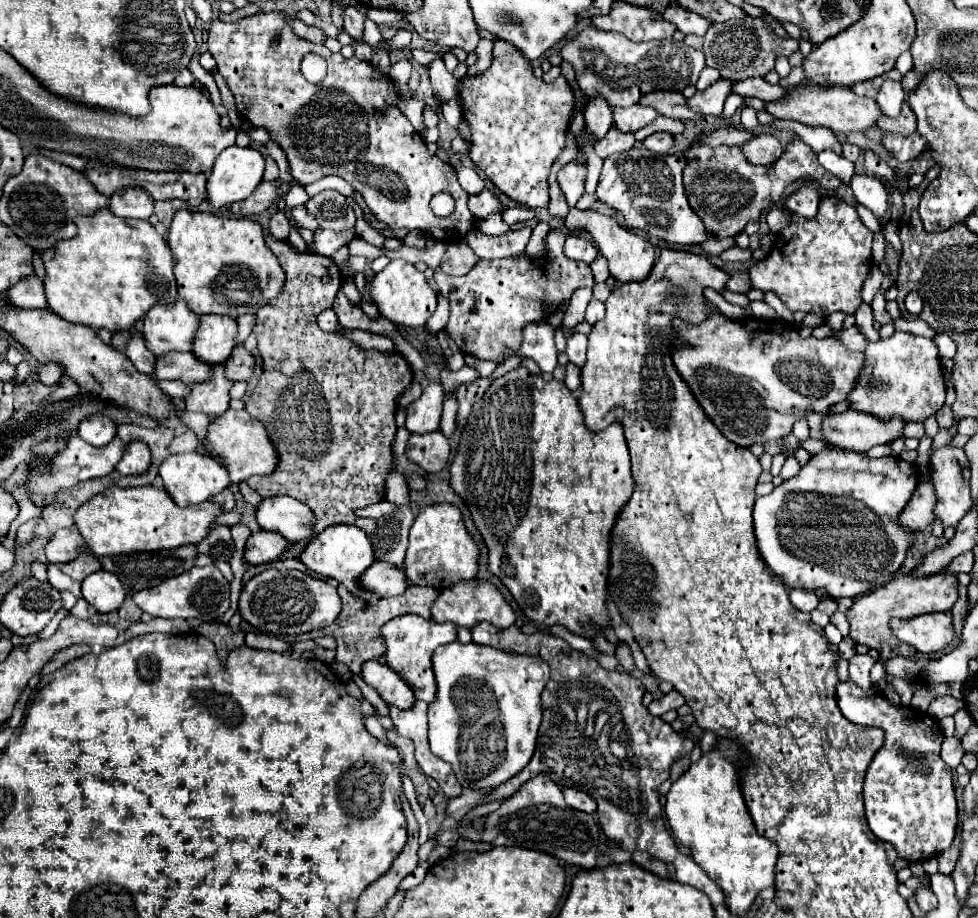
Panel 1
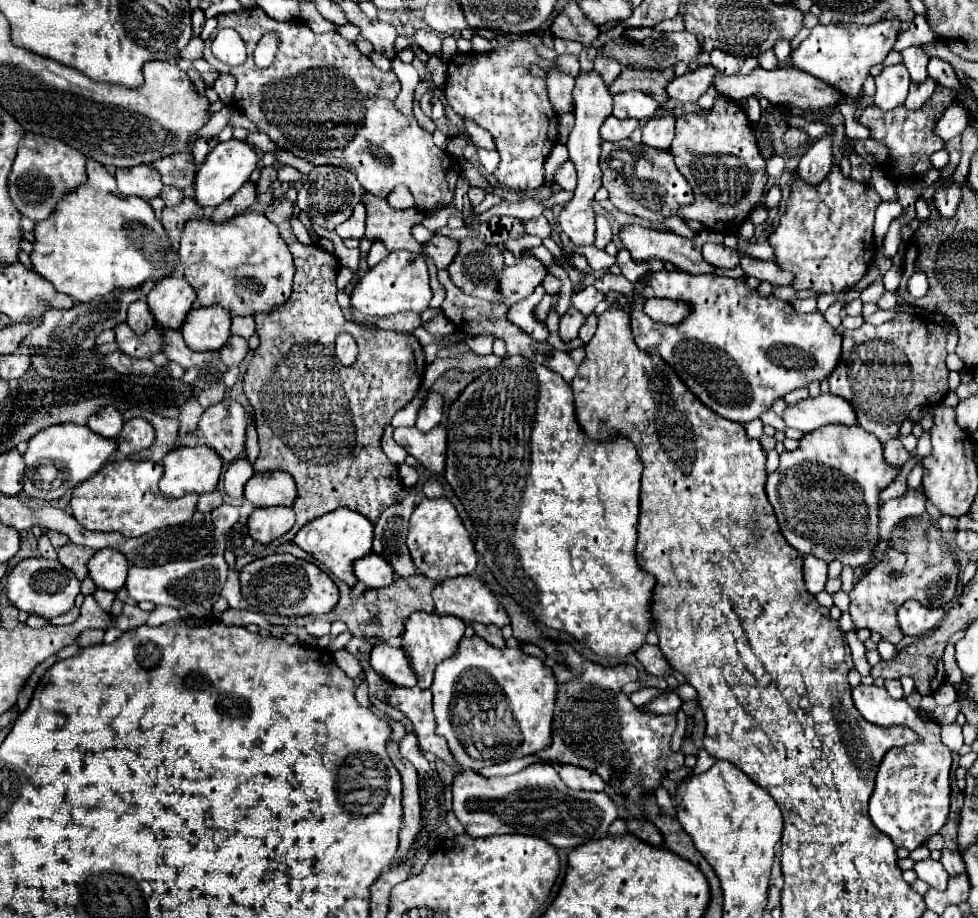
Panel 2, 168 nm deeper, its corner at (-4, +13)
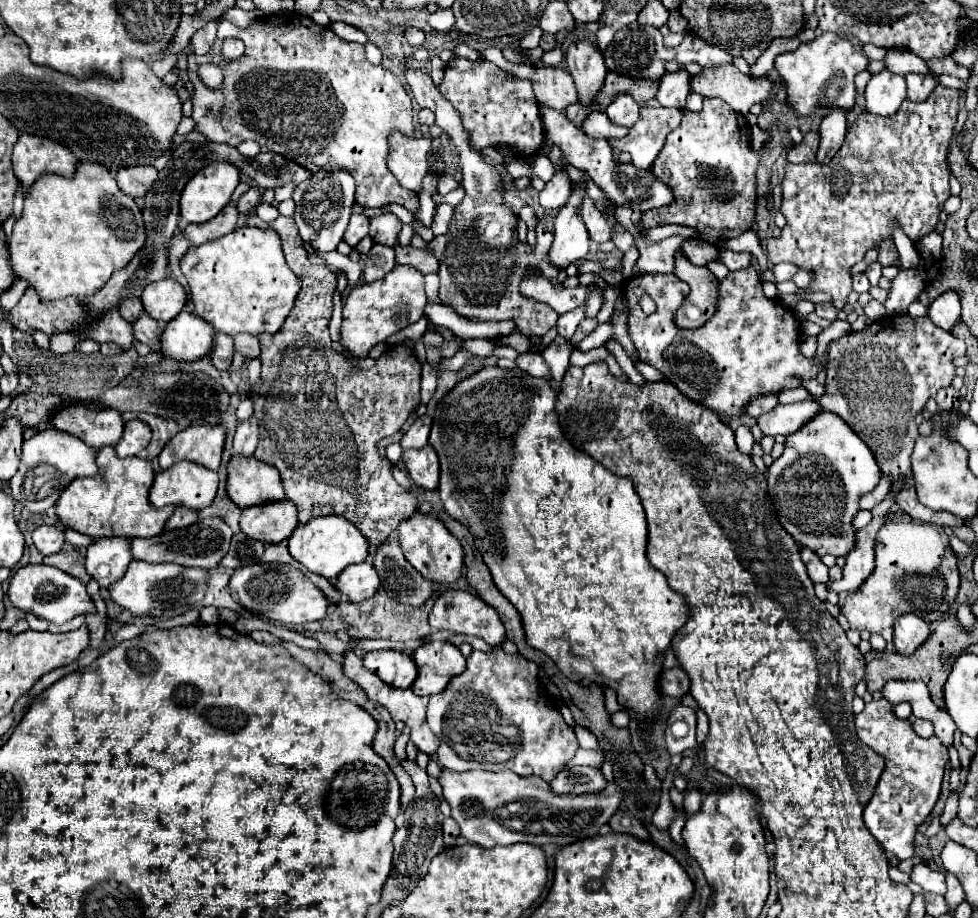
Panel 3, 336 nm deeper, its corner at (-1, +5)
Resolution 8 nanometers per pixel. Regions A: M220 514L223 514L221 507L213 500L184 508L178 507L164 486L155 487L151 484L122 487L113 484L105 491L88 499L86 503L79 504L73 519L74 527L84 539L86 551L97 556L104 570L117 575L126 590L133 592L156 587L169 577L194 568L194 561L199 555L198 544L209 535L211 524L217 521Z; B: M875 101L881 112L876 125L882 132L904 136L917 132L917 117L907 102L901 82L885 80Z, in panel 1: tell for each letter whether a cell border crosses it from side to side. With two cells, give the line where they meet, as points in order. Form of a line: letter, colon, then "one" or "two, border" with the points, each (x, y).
A: two, border (197, 544), (190, 542), (160, 550), (144, 550), (97, 557)
B: two, border (906, 100), (901, 104), (898, 115), (892, 117), (881, 114)

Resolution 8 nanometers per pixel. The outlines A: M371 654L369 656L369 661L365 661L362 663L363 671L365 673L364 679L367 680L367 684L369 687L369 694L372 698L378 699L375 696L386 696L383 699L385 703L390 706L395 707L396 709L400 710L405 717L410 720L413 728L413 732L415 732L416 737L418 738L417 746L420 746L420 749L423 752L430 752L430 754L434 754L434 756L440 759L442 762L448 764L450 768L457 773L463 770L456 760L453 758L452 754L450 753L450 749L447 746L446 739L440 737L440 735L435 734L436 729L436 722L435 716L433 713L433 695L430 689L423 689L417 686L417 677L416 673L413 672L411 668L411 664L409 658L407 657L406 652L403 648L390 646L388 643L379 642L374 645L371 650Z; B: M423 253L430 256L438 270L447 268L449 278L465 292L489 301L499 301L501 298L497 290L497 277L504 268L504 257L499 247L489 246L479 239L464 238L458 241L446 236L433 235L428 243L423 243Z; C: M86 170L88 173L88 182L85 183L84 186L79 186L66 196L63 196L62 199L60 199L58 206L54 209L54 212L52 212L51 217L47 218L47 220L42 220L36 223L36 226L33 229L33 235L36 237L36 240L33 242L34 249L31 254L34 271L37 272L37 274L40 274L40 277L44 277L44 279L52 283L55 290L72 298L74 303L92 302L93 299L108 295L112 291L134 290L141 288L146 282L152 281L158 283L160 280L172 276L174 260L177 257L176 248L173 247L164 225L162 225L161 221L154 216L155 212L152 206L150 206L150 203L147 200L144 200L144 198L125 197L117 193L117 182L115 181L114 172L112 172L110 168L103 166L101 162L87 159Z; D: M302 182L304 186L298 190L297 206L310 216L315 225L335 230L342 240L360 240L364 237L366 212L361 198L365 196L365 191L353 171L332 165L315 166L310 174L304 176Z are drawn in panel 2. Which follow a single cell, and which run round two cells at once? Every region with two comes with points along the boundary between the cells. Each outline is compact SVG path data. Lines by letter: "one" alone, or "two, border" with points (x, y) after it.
A: two, border (369, 661), (369, 665), (377, 673), (394, 685), (404, 687), (416, 686)
B: two, border (460, 241), (456, 254), (447, 267)
C: one
D: two, border (360, 203), (354, 207), (352, 213), (335, 229)

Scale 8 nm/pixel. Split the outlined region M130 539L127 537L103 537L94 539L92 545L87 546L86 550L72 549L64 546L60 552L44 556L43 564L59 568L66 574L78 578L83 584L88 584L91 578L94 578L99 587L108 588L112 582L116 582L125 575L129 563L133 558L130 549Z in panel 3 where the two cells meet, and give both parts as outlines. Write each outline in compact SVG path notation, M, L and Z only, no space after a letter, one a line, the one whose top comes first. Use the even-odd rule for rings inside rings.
M103 537L87 546L85 569L99 587L107 589L125 575L129 563L134 560L130 541L127 537Z
M64 546L60 552L44 556L43 564L59 568L66 574L78 578L83 584L88 584L91 575L85 569L85 550L72 549Z

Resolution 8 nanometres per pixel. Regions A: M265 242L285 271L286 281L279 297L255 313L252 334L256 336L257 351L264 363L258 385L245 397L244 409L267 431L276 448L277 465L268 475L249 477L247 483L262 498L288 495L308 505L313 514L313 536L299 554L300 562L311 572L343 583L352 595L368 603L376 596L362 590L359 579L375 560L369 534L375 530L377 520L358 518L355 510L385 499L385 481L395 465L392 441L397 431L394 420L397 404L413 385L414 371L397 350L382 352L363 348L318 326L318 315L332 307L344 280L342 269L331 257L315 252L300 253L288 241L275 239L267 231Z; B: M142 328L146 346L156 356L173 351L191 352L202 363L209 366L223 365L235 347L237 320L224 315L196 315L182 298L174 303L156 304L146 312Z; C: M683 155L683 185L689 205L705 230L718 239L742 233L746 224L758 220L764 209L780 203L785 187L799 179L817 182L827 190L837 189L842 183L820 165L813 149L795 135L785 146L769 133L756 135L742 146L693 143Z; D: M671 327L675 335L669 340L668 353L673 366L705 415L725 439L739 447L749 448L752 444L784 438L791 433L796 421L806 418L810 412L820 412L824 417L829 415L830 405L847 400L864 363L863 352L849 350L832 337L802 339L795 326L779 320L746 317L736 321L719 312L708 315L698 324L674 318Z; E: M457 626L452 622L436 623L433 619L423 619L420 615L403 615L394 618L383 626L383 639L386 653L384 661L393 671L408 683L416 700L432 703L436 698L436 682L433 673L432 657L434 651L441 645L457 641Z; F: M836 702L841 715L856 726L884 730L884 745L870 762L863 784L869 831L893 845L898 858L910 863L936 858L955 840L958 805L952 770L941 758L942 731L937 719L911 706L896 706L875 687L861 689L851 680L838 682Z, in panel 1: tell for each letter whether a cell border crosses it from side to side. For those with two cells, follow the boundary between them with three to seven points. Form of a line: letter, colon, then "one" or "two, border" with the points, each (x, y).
A: two, border (368, 534), (356, 524), (338, 523), (326, 526), (313, 536)
B: two, border (199, 316), (190, 347), (191, 351)
C: two, border (741, 146), (741, 150), (749, 162), (764, 165), (774, 162), (785, 146)
D: one
E: one
F: one

